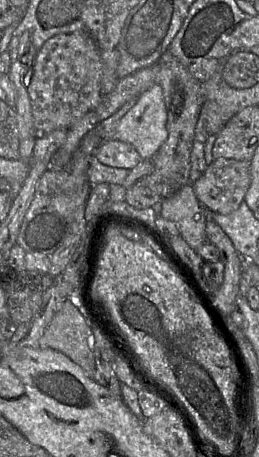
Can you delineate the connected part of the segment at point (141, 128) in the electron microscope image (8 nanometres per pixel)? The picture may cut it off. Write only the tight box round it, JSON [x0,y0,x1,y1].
[114,84,168,160]

